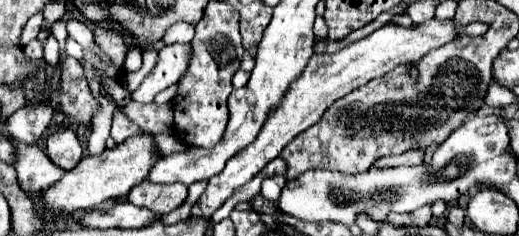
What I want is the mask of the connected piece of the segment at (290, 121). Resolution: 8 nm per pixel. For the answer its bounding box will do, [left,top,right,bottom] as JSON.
[191,18,487,218]

